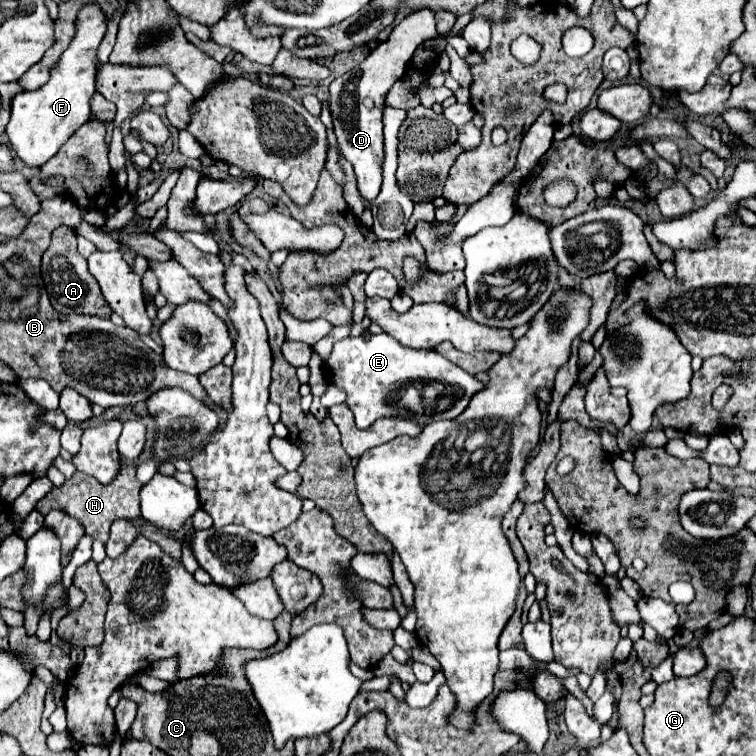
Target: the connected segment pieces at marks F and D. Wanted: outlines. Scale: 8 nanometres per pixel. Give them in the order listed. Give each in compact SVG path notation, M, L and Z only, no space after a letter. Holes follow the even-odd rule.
M86 5L78 13L78 29L72 45L64 51L58 65L52 69L48 83L38 87L36 91L26 91L14 97L12 115L6 127L6 135L10 139L10 149L28 165L42 167L50 161L58 149L82 127L90 121L90 97L94 89L94 75L98 69L96 49L106 33L104 13L96 5Z
M418 9L410 15L406 15L390 33L386 41L382 41L376 49L368 53L368 57L354 67L352 71L336 77L330 83L330 109L332 109L332 121L334 121L334 133L338 137L340 153L354 165L356 177L358 177L358 189L360 195L366 201L374 201L376 195L380 193L382 185L382 159L384 159L384 149L382 149L382 107L384 107L384 95L388 89L404 77L408 63L418 49L418 45L428 39L436 37L436 19L434 11L430 9ZM350 93L354 97L354 105L346 109L344 97Z

